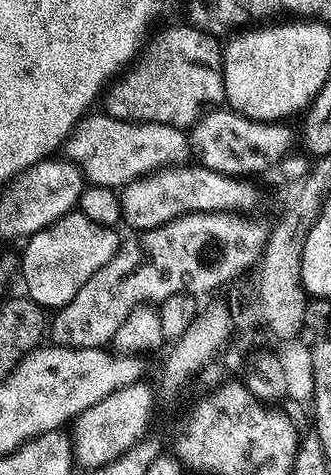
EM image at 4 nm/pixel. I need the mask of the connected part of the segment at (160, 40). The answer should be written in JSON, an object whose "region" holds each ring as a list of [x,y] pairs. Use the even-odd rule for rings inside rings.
{"region":[[[192,25],[184,26],[165,27],[154,39],[152,36],[144,44],[143,50],[138,54],[132,66],[120,77],[112,80],[111,86],[103,95],[104,110],[108,114],[113,115],[116,119],[128,119],[130,123],[162,123],[188,129],[206,111],[220,108],[225,103],[223,47],[218,36],[209,35],[206,31],[200,31],[199,28]]]}

